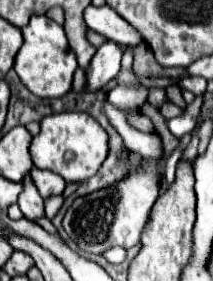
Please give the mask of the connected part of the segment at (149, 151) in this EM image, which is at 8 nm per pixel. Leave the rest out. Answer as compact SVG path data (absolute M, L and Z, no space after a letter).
M110 102L104 104L104 112L108 114L110 122L116 126L120 136L124 138L124 144L128 150L132 150L132 154L142 156L142 158L158 158L162 154L162 142L156 134L142 134L142 132L134 130L128 124L126 114L122 110L114 108Z

